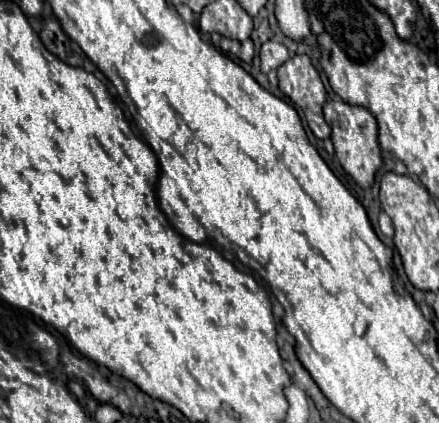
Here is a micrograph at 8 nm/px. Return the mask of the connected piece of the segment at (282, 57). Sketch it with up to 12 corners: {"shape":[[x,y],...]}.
{"shape":[[279,42],[261,46],[261,70],[267,74],[289,60],[289,52]]}

